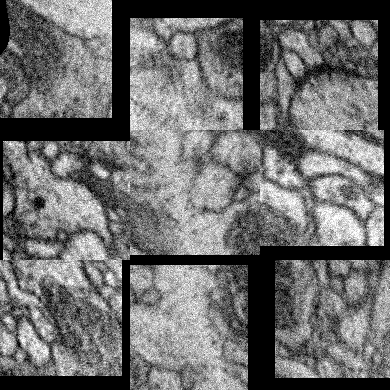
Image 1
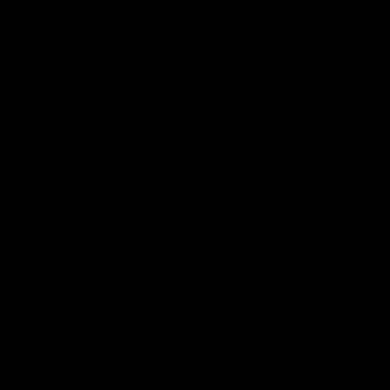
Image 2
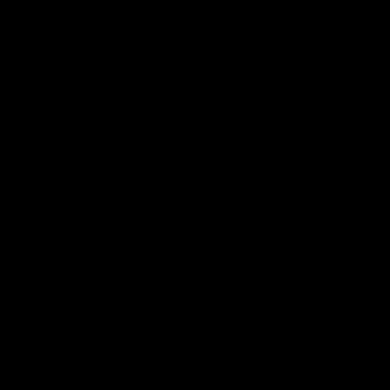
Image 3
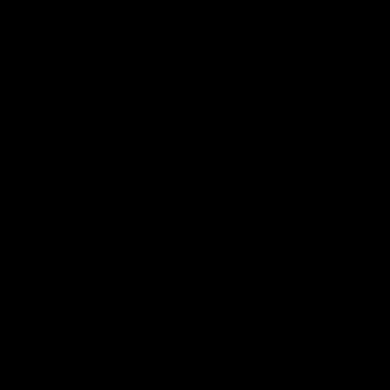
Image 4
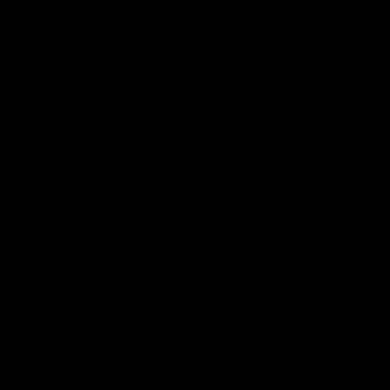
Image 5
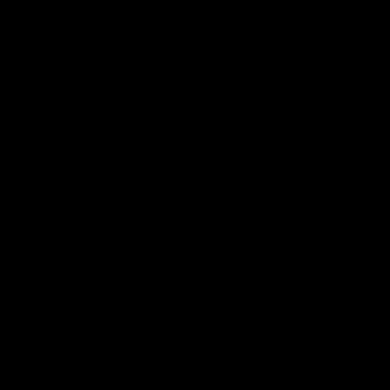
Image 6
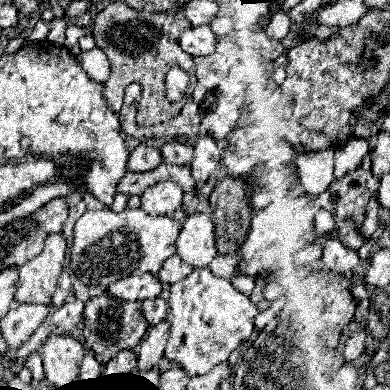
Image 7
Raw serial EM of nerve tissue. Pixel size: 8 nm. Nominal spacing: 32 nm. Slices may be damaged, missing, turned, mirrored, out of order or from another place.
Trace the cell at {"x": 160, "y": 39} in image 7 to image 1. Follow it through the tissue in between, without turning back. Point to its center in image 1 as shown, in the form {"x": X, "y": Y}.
{"x": 238, "y": 57}

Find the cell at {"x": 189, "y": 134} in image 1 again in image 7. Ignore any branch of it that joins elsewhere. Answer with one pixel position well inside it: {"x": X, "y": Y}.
{"x": 172, "y": 152}

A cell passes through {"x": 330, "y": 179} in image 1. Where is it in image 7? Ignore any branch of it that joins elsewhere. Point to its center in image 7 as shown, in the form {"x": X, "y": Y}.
{"x": 16, "y": 243}

